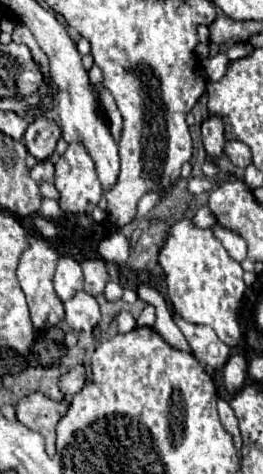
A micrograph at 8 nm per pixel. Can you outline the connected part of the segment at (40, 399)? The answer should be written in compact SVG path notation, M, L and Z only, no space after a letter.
M30 393L22 397L16 405L16 417L22 425L26 425L32 431L38 431L46 439L46 453L54 457L56 447L56 433L54 427L58 419L68 411L68 401L52 401L42 393Z

